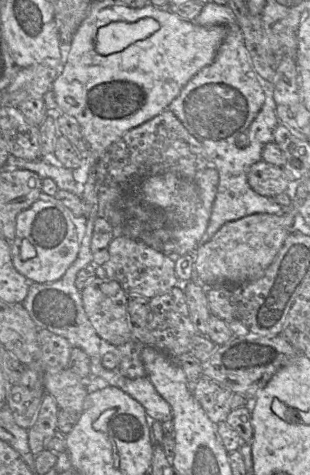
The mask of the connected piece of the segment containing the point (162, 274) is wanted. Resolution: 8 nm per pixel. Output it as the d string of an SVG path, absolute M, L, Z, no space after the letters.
M116 235L108 246L108 259L102 264L106 277L116 281L127 295L140 295L151 299L175 287L175 260L142 241Z

